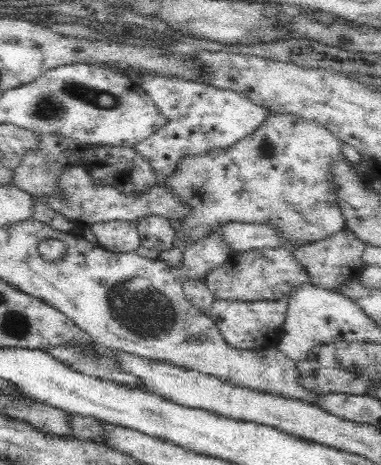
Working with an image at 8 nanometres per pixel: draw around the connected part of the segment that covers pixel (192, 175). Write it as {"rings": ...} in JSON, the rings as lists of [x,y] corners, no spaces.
{"rings":[[[272,112],[250,135],[236,139],[230,147],[212,147],[200,155],[184,155],[176,163],[176,169],[161,182],[168,193],[188,208],[184,219],[168,219],[174,230],[173,247],[186,251],[194,242],[208,237],[219,225],[230,222],[271,223],[279,233],[286,234],[287,241],[298,247],[342,231],[345,219],[331,172],[333,163],[342,155],[341,142],[327,127],[299,115]]]}

